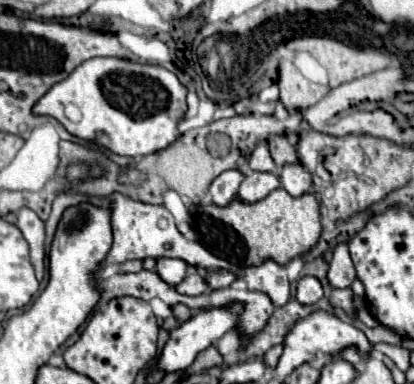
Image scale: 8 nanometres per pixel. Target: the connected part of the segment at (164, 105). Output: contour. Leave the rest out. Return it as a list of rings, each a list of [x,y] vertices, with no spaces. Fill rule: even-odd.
[[[90,58],[82,66],[74,68],[68,78],[56,82],[34,106],[32,114],[56,118],[72,136],[86,142],[98,144],[98,136],[104,134],[110,140],[108,150],[120,152],[124,156],[144,156],[158,152],[172,144],[178,134],[178,122],[186,114],[186,88],[180,84],[176,74],[164,70],[162,66],[138,64],[122,58]]]

